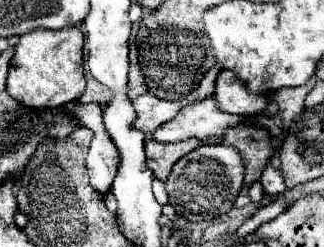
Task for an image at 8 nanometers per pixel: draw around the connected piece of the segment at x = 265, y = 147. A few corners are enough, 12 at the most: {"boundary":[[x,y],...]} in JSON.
{"boundary":[[232,126],[218,142],[244,160],[244,184],[262,176],[272,156],[266,128]]}

